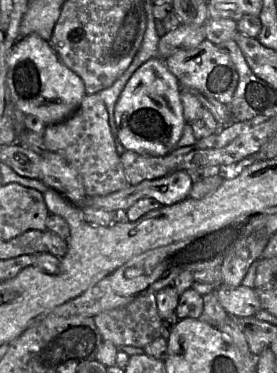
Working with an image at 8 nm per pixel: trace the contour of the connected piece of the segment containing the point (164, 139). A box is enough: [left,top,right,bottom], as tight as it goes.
[114,57,184,156]

